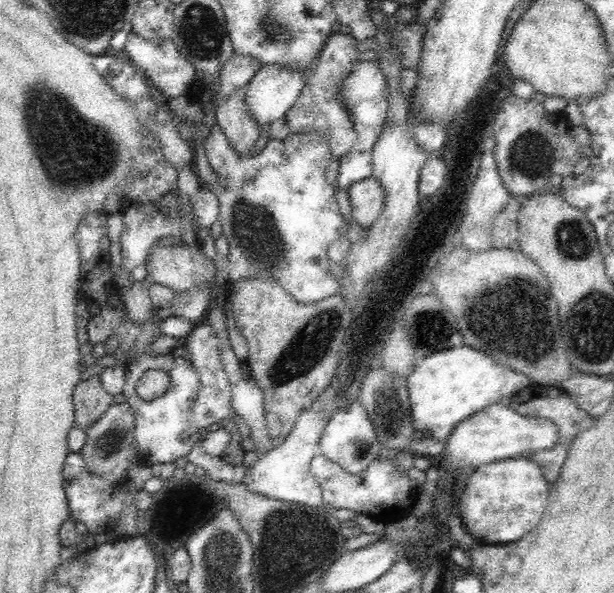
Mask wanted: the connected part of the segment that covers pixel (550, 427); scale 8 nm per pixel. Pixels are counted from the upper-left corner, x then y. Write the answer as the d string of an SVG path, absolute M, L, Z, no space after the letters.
M500 402L493 403L458 423L446 442L443 464L449 462L454 468L470 465L476 469L490 461L549 450L556 445L558 438L559 429L553 421L532 415L520 415L510 406L507 407Z

